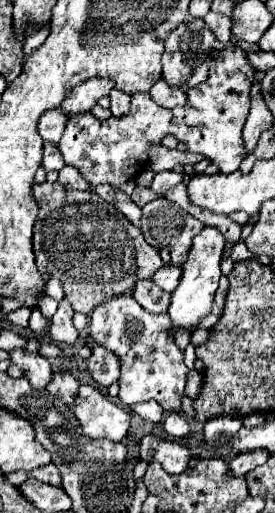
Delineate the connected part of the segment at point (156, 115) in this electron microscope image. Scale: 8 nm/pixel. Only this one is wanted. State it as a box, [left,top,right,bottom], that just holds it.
[58,43,256,189]

